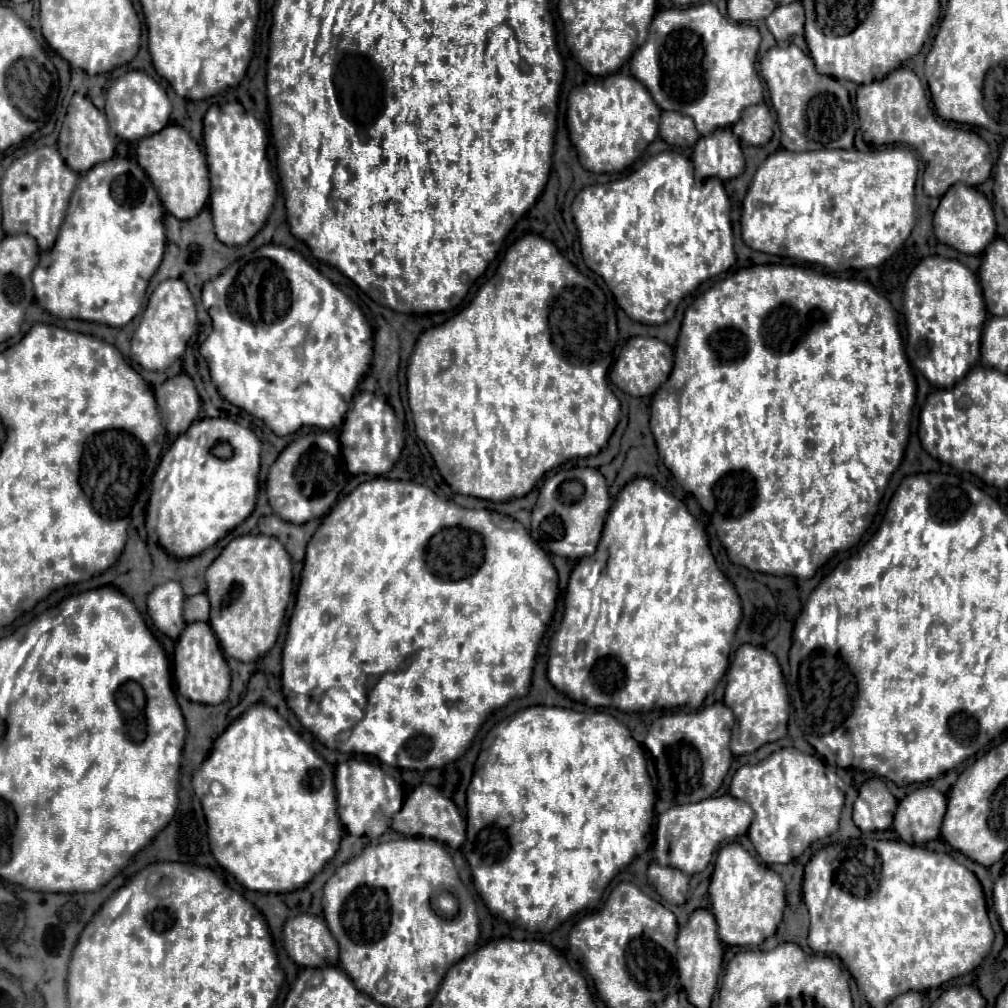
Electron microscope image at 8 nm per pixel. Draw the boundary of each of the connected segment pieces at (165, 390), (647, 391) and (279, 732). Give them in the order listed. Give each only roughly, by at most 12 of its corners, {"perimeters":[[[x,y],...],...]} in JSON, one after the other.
{"perimeters":[[[187,374],[155,390],[161,420],[171,436],[191,426],[201,408]],[[647,336],[627,340],[609,378],[651,396],[673,368],[673,350]],[[253,704],[199,768],[219,866],[305,888],[343,824],[329,766]]]}

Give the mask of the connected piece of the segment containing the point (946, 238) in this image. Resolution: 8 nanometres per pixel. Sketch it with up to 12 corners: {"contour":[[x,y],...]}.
{"contour":[[953,184],[933,216],[937,240],[982,254],[996,237],[983,192]]}

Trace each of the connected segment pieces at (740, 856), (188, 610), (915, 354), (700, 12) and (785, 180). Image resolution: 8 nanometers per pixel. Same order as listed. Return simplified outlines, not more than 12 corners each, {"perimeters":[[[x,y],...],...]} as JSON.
{"perimeters":[[[737,842],[709,896],[727,946],[759,946],[783,918],[785,884]],[[205,594],[185,598],[187,622],[209,620]],[[929,256],[905,282],[907,356],[939,388],[979,360],[977,276]],[[711,2],[659,12],[631,74],[699,134],[763,100],[761,36]],[[905,148],[771,154],[743,242],[839,272],[915,226]]]}

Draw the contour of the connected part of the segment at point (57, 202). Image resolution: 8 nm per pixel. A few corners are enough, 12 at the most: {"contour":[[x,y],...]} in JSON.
{"contour":[[55,146],[1,180],[3,230],[53,248],[77,174]]}

